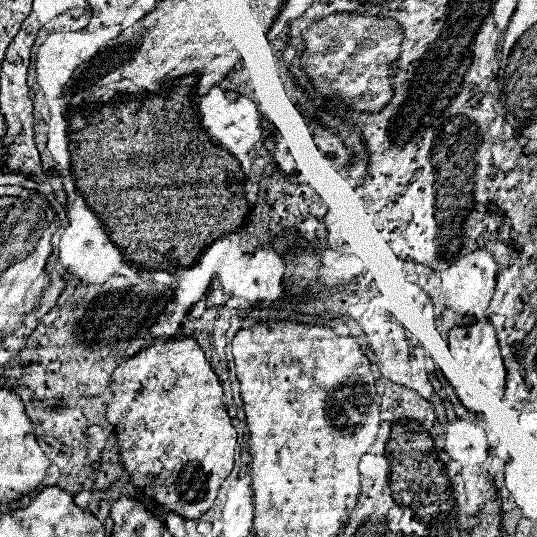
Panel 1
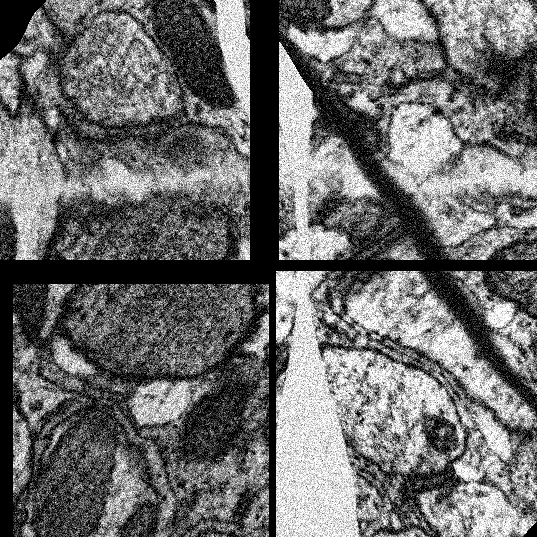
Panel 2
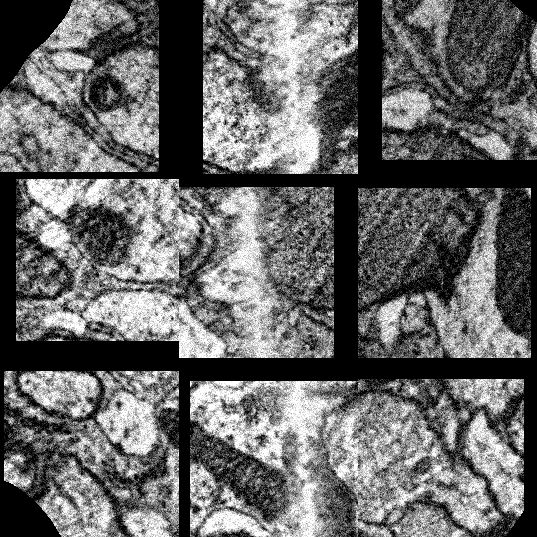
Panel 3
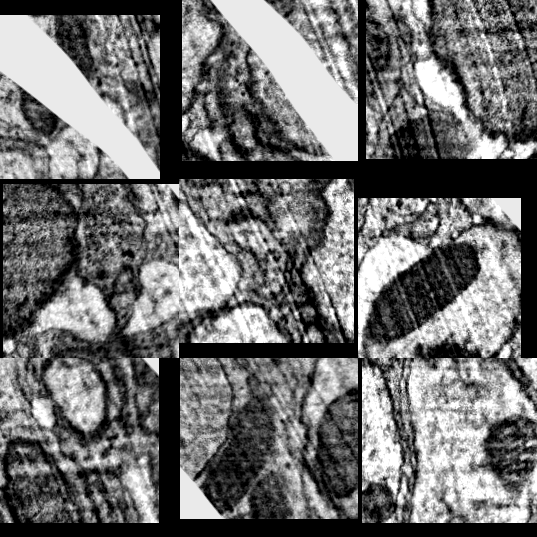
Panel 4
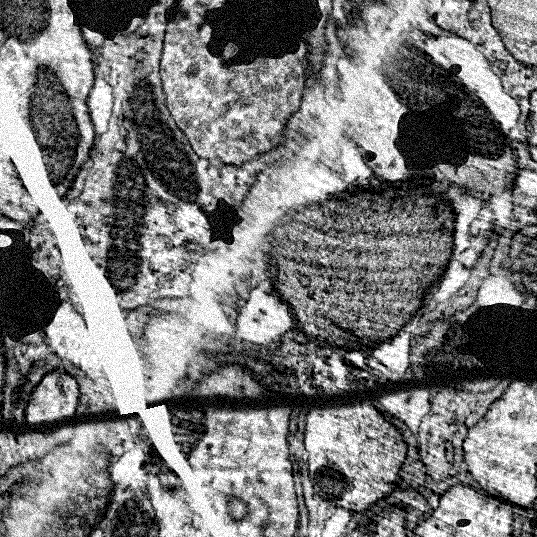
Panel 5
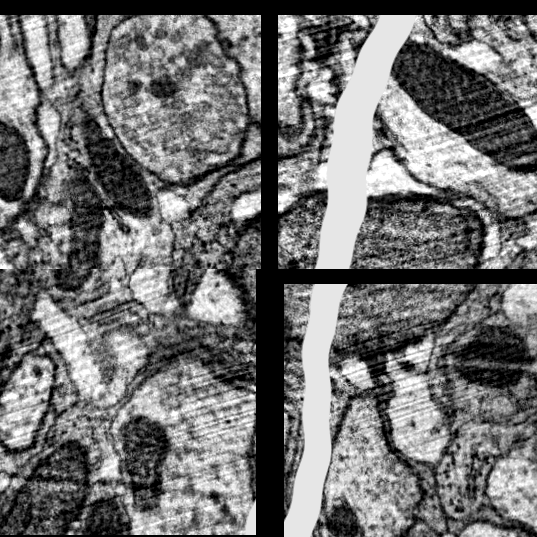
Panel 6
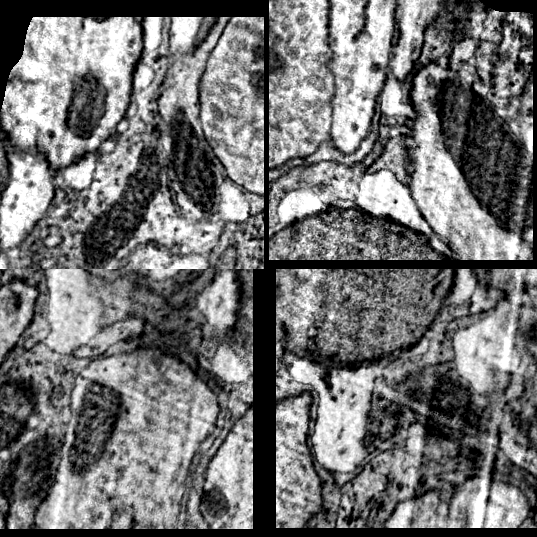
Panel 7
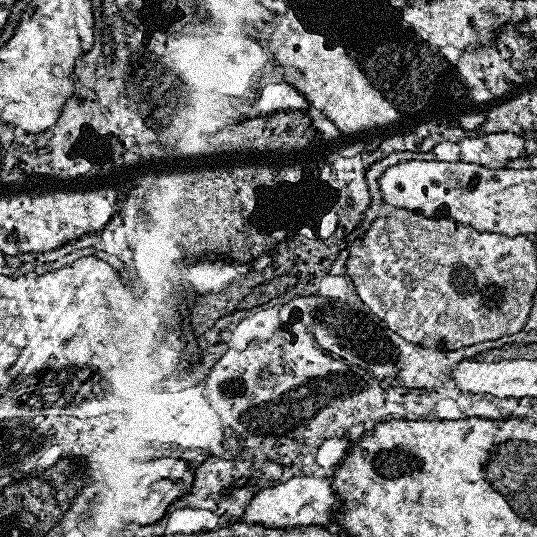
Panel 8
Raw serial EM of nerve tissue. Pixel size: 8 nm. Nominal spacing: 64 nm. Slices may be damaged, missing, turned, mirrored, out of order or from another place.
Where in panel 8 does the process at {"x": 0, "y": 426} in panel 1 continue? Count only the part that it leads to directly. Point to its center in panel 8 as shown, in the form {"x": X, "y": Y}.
{"x": 29, "y": 81}

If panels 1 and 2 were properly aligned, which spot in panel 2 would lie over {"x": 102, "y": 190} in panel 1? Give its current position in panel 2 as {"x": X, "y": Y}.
{"x": 122, "y": 350}

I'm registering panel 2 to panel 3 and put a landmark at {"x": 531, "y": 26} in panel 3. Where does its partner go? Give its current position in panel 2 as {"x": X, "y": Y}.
{"x": 29, "y": 492}

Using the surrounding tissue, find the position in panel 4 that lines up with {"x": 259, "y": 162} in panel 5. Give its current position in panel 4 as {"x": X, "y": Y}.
{"x": 279, "y": 154}

